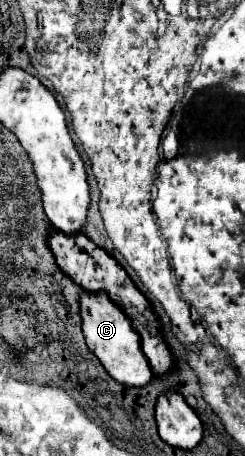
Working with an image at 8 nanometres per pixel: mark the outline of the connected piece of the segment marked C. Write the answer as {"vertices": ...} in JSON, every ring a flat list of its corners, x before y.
{"vertices":[[82,292,80,294,80,318,82,318,82,332,90,352,102,362,106,372,124,386,146,386,152,378,152,370,148,358,142,352,140,338,132,332,132,324,128,324,126,316,108,300,104,292]]}

